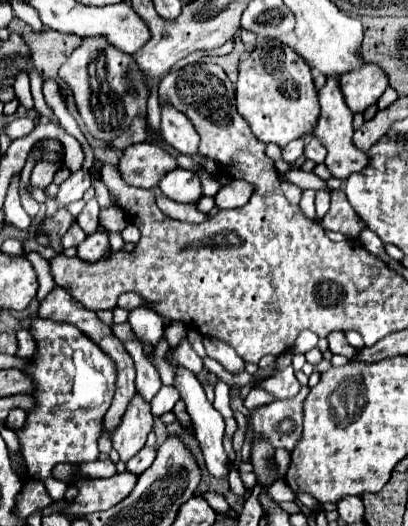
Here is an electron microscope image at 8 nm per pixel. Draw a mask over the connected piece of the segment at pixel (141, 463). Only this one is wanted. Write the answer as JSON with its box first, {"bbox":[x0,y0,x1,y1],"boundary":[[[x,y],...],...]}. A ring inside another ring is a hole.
{"bbox":[127,446,157,474],"boundary":[[[145,446],[141,448],[141,452],[137,452],[129,462],[127,462],[127,470],[133,472],[133,474],[141,474],[143,470],[147,470],[153,460],[155,460],[157,452],[155,452],[155,446]]]}

